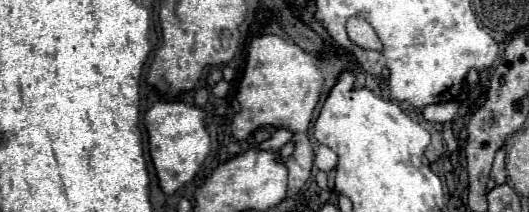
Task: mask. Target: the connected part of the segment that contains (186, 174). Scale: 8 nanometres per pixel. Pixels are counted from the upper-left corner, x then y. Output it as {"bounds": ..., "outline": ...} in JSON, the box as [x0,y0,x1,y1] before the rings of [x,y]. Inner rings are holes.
{"bounds":[144,101,210,195],"outline":[[[160,101],[144,115],[144,125],[150,139],[150,157],[156,167],[158,185],[166,195],[174,195],[178,187],[188,183],[204,163],[210,151],[210,137],[204,129],[204,111],[182,101]]]}

